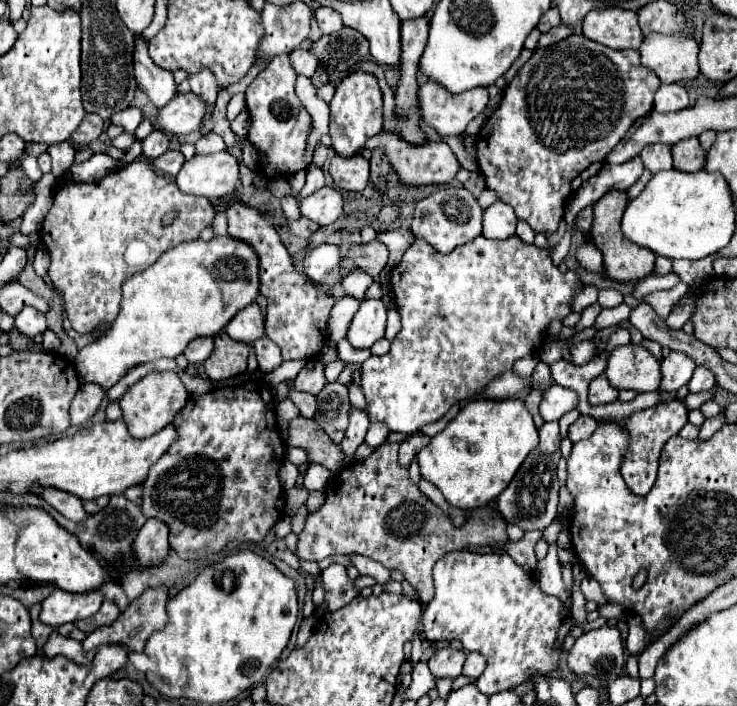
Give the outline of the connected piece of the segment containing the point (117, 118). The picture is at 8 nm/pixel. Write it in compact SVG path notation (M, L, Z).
M130 107L130 109L126 109L126 111L120 111L120 113L112 115L110 121L112 121L114 125L120 125L120 127L124 129L124 133L134 135L138 123L142 121L142 111L140 111L138 107Z

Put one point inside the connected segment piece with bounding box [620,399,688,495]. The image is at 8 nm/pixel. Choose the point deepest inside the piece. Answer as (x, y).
(649, 430)

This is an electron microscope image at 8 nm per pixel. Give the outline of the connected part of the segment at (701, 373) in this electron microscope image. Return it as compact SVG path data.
M696 367L690 383L688 383L688 391L690 393L702 393L702 391L710 391L714 387L716 379L712 375L712 371L708 371L706 367Z

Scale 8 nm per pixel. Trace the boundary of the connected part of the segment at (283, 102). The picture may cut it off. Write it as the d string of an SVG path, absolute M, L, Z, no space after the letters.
M280 55L262 69L246 89L246 103L250 113L248 139L260 149L260 169L268 177L288 177L306 167L302 155L310 133L310 115L294 93L296 73L290 67L288 55Z

